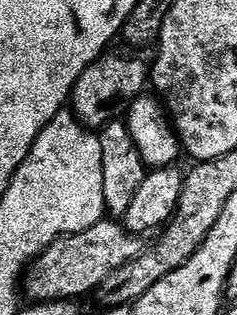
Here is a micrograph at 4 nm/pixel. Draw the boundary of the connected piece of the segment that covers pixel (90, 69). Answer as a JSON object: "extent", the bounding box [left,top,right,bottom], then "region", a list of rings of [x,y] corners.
{"extent":[70,54,150,130],"region":[[[101,54],[99,58],[96,59],[93,64],[90,66],[86,66],[86,70],[82,70],[82,74],[78,78],[78,82],[76,85],[72,87],[72,95],[70,97],[70,108],[71,111],[74,113],[77,120],[81,122],[89,130],[99,130],[105,128],[107,124],[111,122],[111,120],[117,119],[121,114],[127,113],[129,104],[133,104],[137,98],[142,95],[145,95],[146,89],[149,87],[150,84],[150,68],[147,63],[143,64],[142,61],[139,60],[139,55],[130,54],[134,56],[108,56],[109,54]]]}

